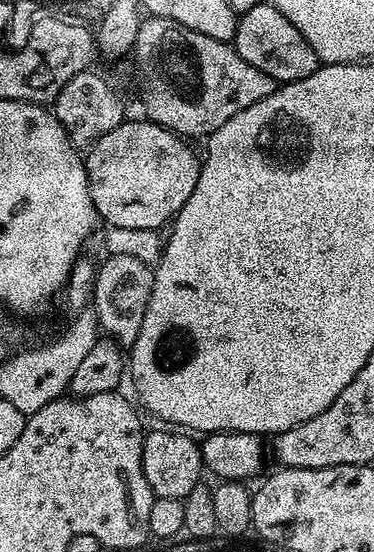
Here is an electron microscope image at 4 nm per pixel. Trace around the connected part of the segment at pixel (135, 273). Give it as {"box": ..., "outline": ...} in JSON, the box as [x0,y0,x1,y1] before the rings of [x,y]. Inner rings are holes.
{"box":[93,253,154,347],"outline":[[[115,253],[103,262],[98,262],[93,294],[95,317],[99,321],[100,330],[119,346],[130,347],[137,335],[141,335],[141,323],[149,307],[149,295],[153,295],[154,282],[154,268],[131,253]]]}

